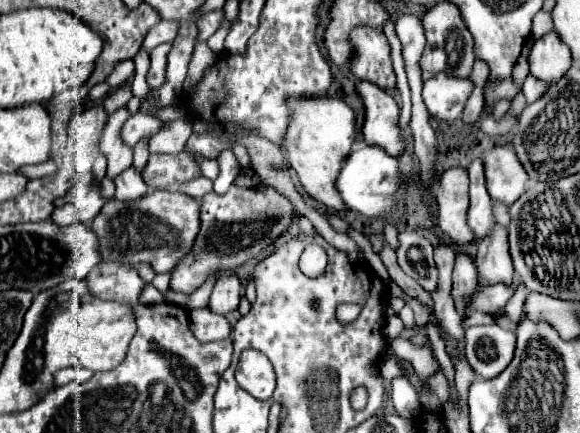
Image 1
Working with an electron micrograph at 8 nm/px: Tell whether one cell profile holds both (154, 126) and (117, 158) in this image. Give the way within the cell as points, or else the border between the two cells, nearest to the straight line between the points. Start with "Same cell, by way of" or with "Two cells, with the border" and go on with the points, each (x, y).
Two cells, with the border (133, 150), (120, 139), (120, 129), (134, 114)

